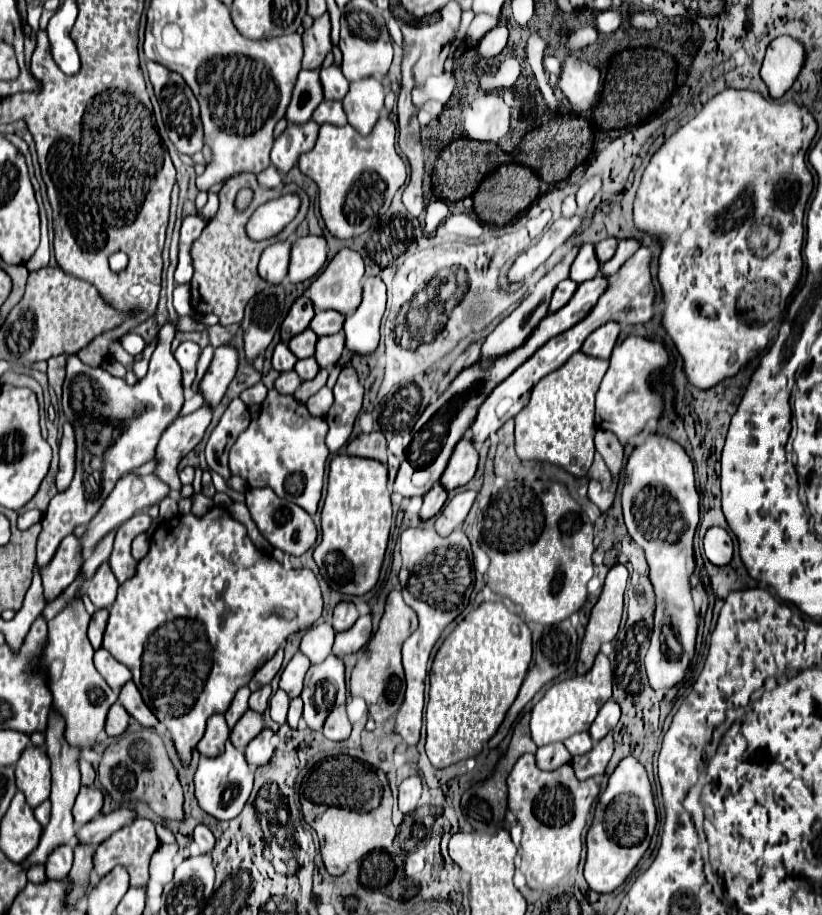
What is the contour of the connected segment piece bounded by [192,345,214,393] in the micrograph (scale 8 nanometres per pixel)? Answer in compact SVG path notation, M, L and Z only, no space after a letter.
M210 345L202 349L201 355L197 363L196 379L192 385L192 390L194 393L198 393L199 391L199 383L203 378L203 376L205 375L207 369L209 368L209 365L213 358L213 354L214 354L214 348Z

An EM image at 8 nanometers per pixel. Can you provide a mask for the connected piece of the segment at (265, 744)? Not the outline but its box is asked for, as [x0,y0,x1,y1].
[245,729,275,769]

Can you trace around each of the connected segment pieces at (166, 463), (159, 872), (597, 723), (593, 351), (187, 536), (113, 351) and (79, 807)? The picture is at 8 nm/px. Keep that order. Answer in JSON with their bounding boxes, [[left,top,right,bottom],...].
[[153,405,213,497],[147,845,177,899],[589,699,621,743],[581,321,619,359],[103,507,323,767],[108,341,135,368],[73,787,103,827]]

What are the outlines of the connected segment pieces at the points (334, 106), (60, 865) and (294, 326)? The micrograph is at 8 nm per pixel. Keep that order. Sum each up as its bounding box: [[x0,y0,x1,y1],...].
[[311,101,347,127],[45,845,73,879],[281,295,313,343]]

